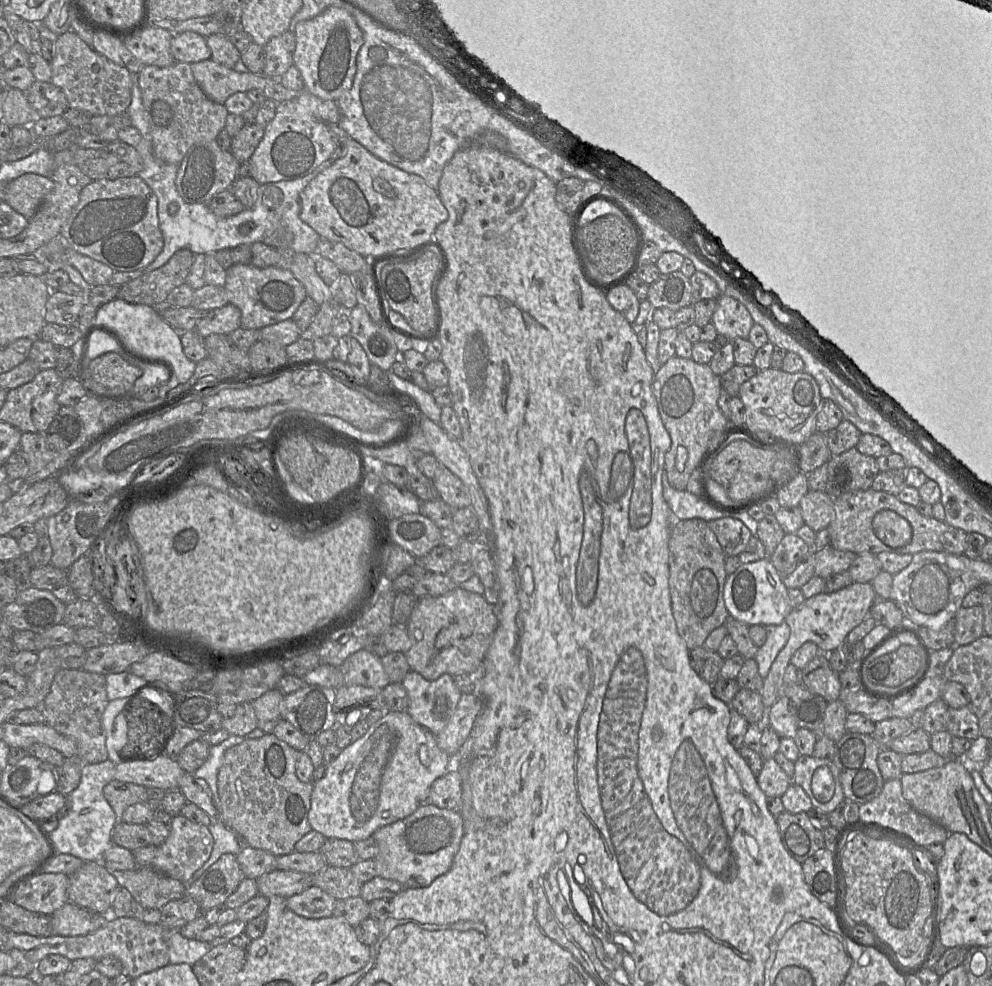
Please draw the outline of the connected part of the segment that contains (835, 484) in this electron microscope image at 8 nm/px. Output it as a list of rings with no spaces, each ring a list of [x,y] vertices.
[[[857,447],[832,456],[827,462],[826,493],[835,499],[843,494],[871,487],[880,472],[876,458],[860,453]]]

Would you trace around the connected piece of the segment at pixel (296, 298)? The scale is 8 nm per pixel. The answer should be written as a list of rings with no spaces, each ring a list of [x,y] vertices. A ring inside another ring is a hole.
[[[233,264],[226,271],[224,289],[229,304],[240,310],[240,327],[244,329],[261,329],[291,319],[307,297],[303,284],[285,266],[258,268],[251,264]]]

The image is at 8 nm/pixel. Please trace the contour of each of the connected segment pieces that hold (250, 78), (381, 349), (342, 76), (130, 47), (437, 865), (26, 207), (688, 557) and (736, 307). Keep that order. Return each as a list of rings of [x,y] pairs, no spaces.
[[[212,58],[190,64],[196,83],[212,101],[225,104],[228,97],[237,92],[249,90],[261,92],[266,99],[276,103],[288,101],[297,91],[285,88],[279,80],[250,71],[239,73],[215,62]]]
[[[359,304],[347,312],[351,323],[350,336],[361,344],[370,364],[384,371],[391,370],[400,354],[394,333],[389,331],[383,322],[375,323],[367,310]]]
[[[330,7],[312,19],[299,22],[294,35],[293,64],[302,75],[304,89],[321,99],[337,101],[352,87],[356,57],[363,43],[363,34],[355,19],[342,8]]]
[[[150,26],[144,31],[123,41],[124,67],[138,74],[148,65],[168,67],[176,60],[171,52],[173,34],[168,30]]]
[[[424,803],[413,814],[378,828],[371,836],[379,847],[374,859],[377,876],[395,880],[404,888],[427,887],[449,871],[463,833],[463,820],[459,811]]]
[[[27,173],[6,184],[4,201],[30,220],[53,188],[51,178]]]
[[[699,518],[676,520],[669,537],[669,591],[677,631],[691,651],[702,647],[708,635],[730,616],[723,591],[727,580],[725,555],[708,522]]]
[[[721,294],[711,323],[718,334],[733,341],[736,338],[748,339],[754,321],[747,308],[736,299]]]

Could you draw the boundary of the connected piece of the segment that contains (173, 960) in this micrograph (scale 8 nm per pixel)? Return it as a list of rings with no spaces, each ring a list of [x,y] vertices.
[[[166,929],[164,939],[168,946],[169,964],[186,963],[192,966],[211,949],[208,942],[186,938],[180,930]]]

